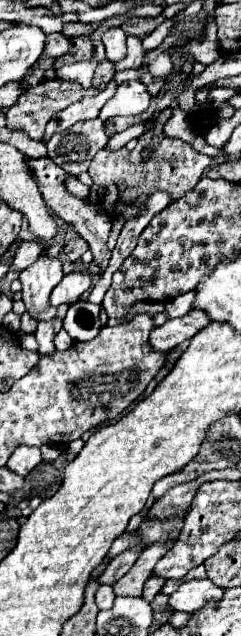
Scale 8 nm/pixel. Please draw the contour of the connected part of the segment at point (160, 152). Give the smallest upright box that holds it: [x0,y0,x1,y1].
[89,135,211,223]

